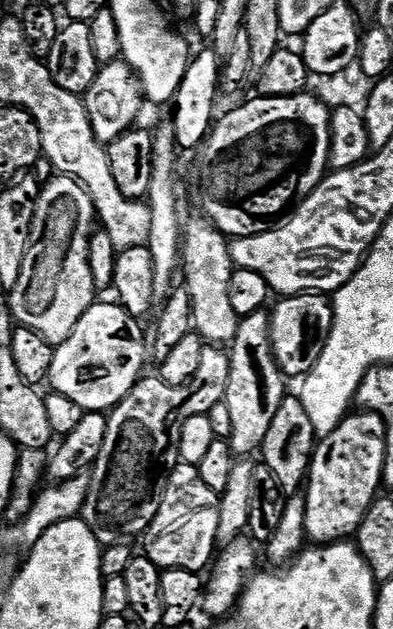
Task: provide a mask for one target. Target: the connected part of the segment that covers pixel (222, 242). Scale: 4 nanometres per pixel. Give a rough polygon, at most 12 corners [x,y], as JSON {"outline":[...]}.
{"outline":[[204,214],[184,221],[179,263],[192,331],[232,345],[230,237]]}

